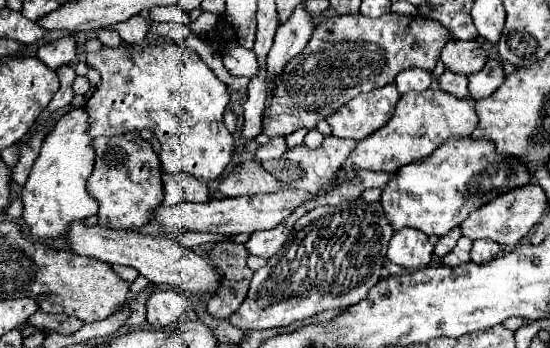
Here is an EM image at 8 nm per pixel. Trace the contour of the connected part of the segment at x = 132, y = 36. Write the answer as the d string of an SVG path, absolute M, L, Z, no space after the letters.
M132 16L130 20L120 22L120 24L112 24L112 26L108 26L108 28L116 30L116 32L124 38L126 44L140 44L140 42L144 40L146 30L148 30L150 24L152 24L152 22L144 20L142 16Z

